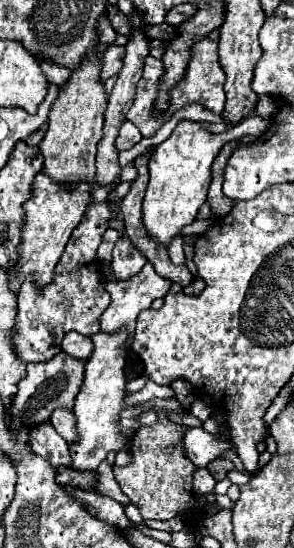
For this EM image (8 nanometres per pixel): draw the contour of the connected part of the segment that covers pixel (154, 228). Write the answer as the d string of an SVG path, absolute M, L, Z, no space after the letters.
M253 115L233 125L229 131L213 135L193 121L181 121L173 129L171 137L157 145L155 153L149 159L149 185L143 197L143 223L147 235L151 235L151 239L155 239L157 243L171 245L171 239L175 239L175 235L181 235L183 227L197 219L199 207L207 201L207 189L211 183L211 163L223 143L239 139L243 135L259 137L267 131L267 125L269 123L265 119Z

